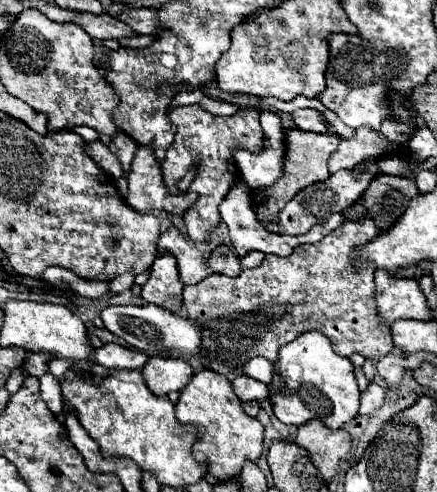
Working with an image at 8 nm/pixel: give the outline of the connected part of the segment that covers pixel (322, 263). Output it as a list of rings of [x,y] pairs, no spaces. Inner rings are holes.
[[[365,210],[359,220],[345,220],[337,230],[327,234],[317,244],[303,244],[293,250],[291,256],[267,254],[263,264],[257,268],[243,268],[237,278],[229,278],[223,274],[211,274],[199,284],[183,288],[183,304],[189,312],[189,318],[201,320],[203,328],[203,350],[209,358],[217,358],[232,369],[242,369],[250,358],[263,356],[271,364],[277,362],[277,350],[295,340],[299,334],[307,330],[317,330],[325,334],[333,348],[340,356],[361,354],[365,358],[381,360],[385,354],[393,350],[393,342],[389,338],[389,326],[377,322],[377,306],[375,306],[375,286],[373,286],[373,266],[363,266],[361,270],[353,264],[353,248],[369,242],[377,234],[377,226],[371,218],[371,212]],[[299,306],[311,306],[309,312],[303,312]]]

